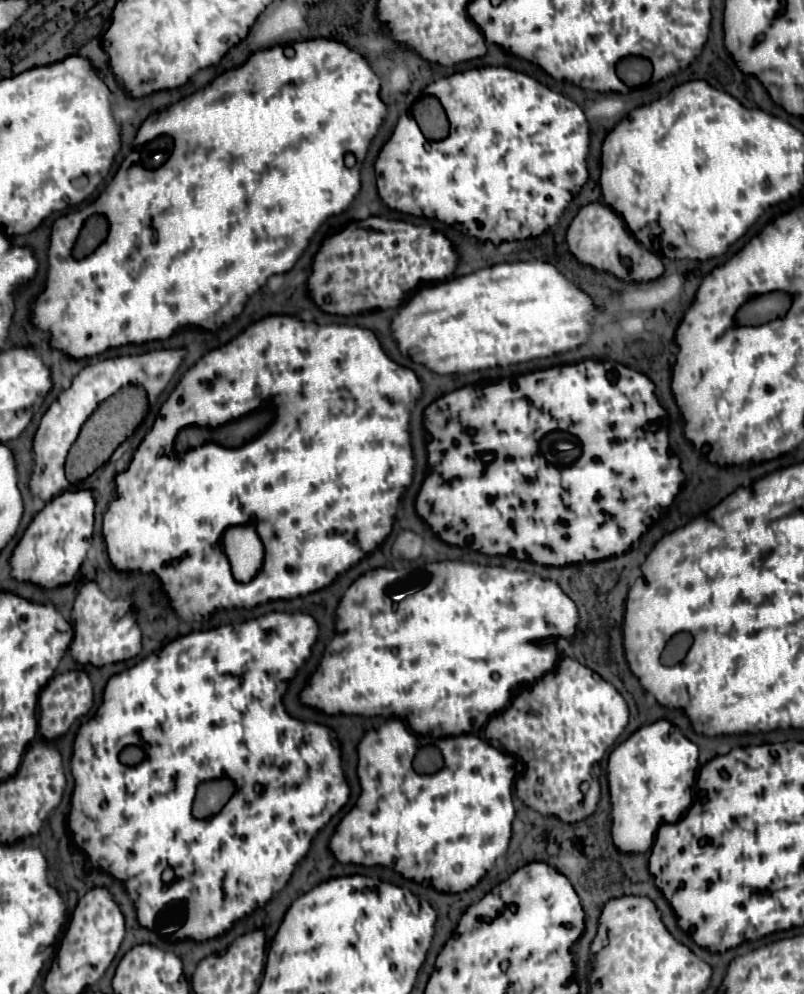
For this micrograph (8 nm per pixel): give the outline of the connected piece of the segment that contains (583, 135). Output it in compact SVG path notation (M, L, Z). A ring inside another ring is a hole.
M479 67L479 69L465 71L465 73L455 73L451 77L435 81L433 85L427 87L427 91L431 95L435 95L437 99L441 99L441 105L447 111L447 117L451 123L449 137L443 141L427 141L423 137L421 129L417 127L415 119L409 113L403 113L397 121L397 127L395 127L391 139L383 145L383 149L377 157L377 163L375 163L377 189L379 189L379 197L383 199L383 203L389 209L399 211L399 213L427 217L427 219L439 219L447 225L457 225L465 235L475 237L479 241L491 241L493 245L501 243L503 239L509 239L509 237L513 241L525 241L531 237L539 237L545 231L549 231L553 225L557 225L557 221L559 221L561 213L567 209L569 201L581 191L583 183L587 181L587 161L585 159L587 159L587 147L589 147L589 125L587 125L587 119L585 119L583 111L579 109L579 105L573 103L571 99L543 87L533 77L505 69L505 67Z

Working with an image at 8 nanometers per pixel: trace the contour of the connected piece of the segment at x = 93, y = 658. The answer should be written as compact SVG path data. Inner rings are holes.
M87 583L81 587L71 609L71 623L75 635L69 645L69 655L81 665L89 663L101 667L119 663L135 657L141 651L141 629L129 613L129 601L107 599L107 595L95 583Z

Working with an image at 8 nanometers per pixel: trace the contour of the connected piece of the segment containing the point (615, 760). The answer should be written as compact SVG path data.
M655 721L637 729L627 741L617 745L607 763L607 781L611 797L611 839L623 853L645 853L653 845L653 837L663 823L679 821L689 809L693 799L693 785L697 775L699 749L695 743L683 737L683 733L669 721Z

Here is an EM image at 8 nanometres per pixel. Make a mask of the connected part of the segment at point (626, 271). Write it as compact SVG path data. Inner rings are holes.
M603 203L585 205L577 213L567 231L567 245L579 263L591 265L597 271L611 273L627 283L647 283L663 273L661 259L655 253L641 247L635 241L635 237L625 229L621 217L617 217L617 213L613 213L613 209L609 209Z

